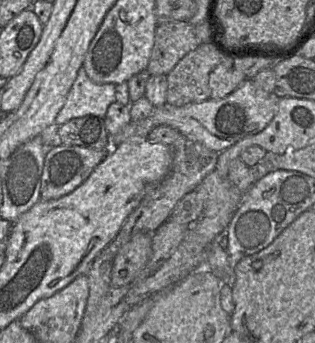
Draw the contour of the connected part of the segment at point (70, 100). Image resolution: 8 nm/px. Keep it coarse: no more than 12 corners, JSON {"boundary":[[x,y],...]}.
{"boundary":[[82,66],[54,124],[104,119],[115,84],[94,83]]}

